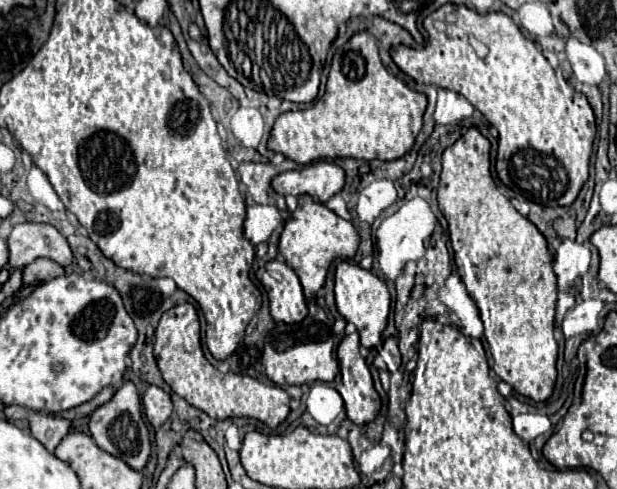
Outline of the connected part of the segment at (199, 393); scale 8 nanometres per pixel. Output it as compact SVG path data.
M179 304L167 310L161 316L161 322L155 330L155 358L163 380L171 386L175 394L185 398L195 408L207 412L215 420L247 416L261 420L269 428L279 426L289 414L289 394L279 386L263 384L247 374L227 372L221 374L217 368L209 364L201 350L199 336L199 318L193 304Z

